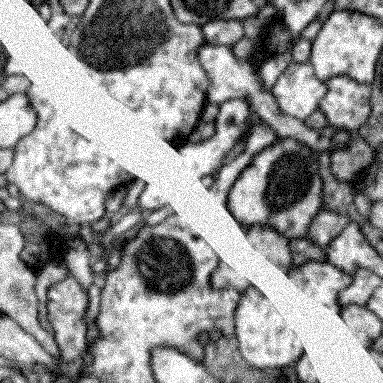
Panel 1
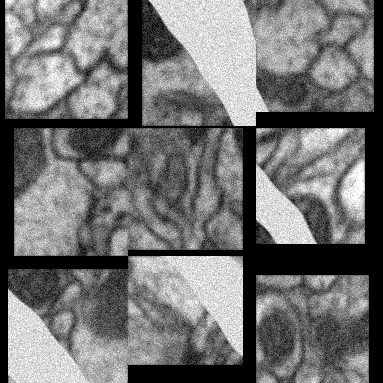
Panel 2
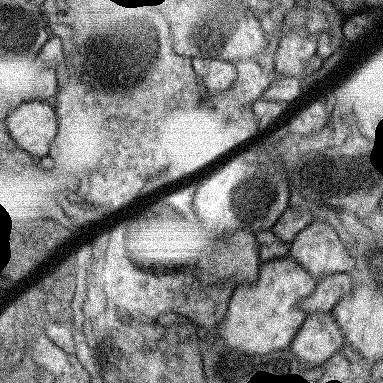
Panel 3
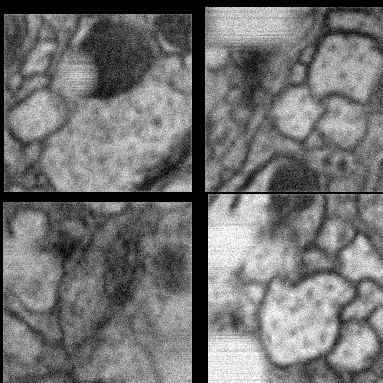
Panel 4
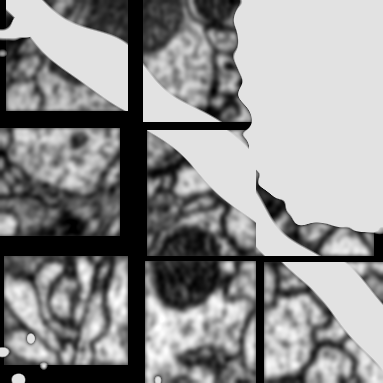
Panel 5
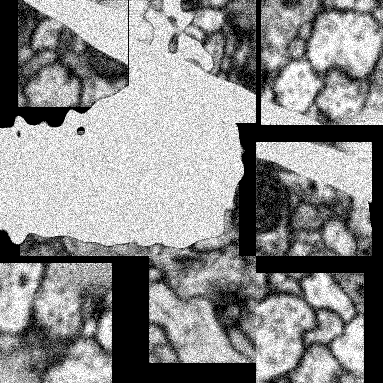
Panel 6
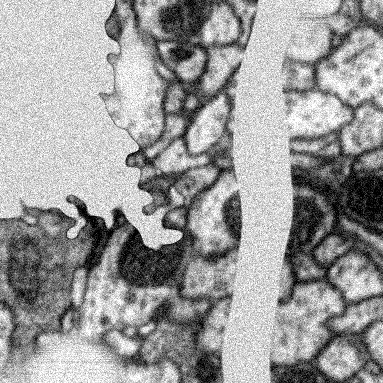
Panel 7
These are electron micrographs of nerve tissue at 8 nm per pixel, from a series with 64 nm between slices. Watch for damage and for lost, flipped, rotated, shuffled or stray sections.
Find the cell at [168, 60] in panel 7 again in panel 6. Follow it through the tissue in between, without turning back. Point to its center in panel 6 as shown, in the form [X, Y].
[210, 21]

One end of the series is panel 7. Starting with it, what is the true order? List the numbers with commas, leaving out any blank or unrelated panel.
7, 3, 2, 5, 1, 4, 6

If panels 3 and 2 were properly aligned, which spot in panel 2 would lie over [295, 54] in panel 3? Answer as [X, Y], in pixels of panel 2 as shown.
[55, 1]

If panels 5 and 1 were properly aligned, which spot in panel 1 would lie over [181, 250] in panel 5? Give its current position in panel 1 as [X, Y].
[154, 255]

